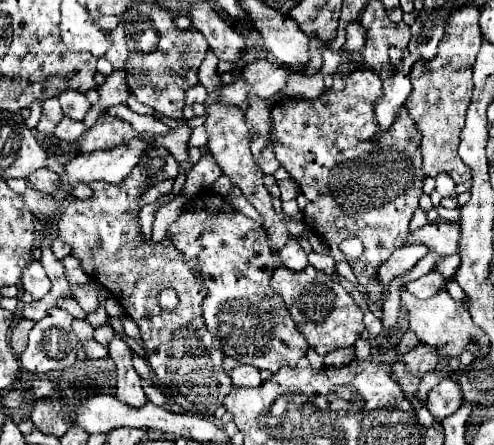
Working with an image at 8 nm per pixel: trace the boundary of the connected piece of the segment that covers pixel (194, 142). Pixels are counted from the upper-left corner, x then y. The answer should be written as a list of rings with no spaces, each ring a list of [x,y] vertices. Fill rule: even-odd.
[[[204,125],[195,127],[188,141],[189,146],[200,148],[202,146],[205,146],[207,142],[208,142],[208,133]]]

